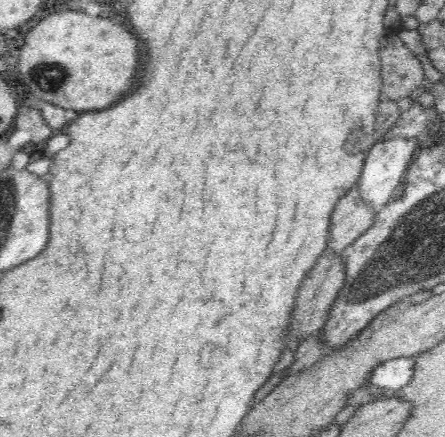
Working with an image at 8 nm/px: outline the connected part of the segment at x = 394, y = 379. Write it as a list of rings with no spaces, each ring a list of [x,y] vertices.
[[[399,357],[378,364],[368,378],[369,384],[382,389],[399,390],[413,376],[414,357]]]

